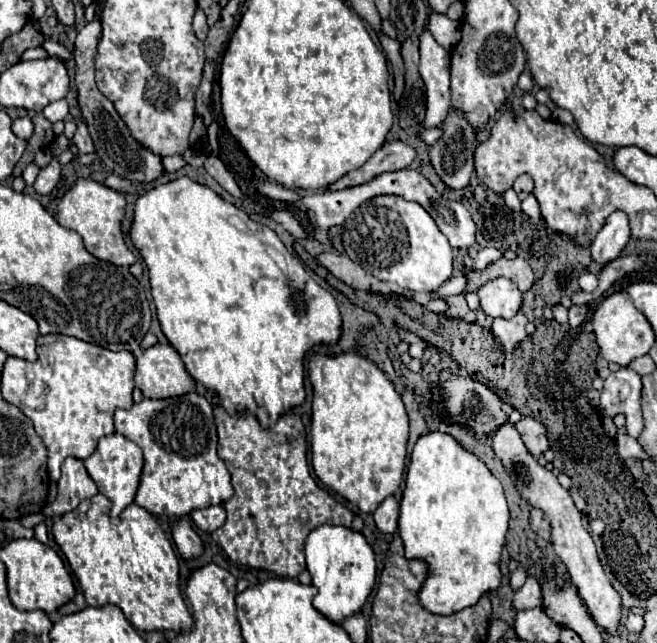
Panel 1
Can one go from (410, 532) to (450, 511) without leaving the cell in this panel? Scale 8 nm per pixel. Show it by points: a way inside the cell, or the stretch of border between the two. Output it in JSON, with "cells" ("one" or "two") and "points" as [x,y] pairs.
{"cells":"one","points":[[417,528]]}

